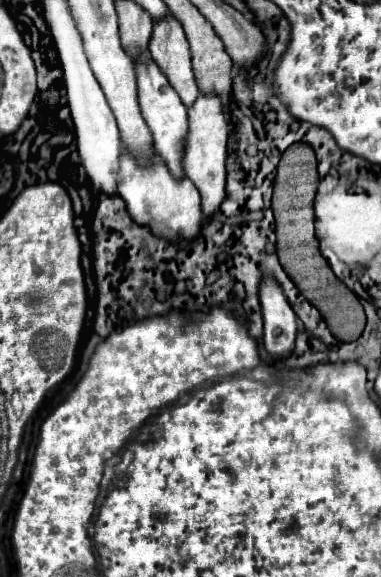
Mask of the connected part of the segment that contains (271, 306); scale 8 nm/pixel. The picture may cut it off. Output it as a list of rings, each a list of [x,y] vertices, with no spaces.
[[[266,276],[260,284],[260,304],[264,314],[264,348],[270,356],[284,358],[292,354],[296,340],[296,320],[282,288],[276,280]]]

